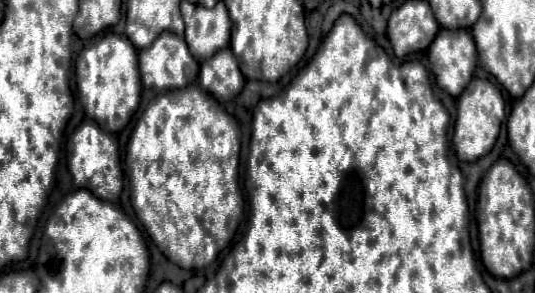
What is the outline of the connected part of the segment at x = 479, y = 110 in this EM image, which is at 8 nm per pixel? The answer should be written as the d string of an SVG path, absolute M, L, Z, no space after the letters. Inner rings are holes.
M473 78L473 82L469 82L469 86L465 88L457 102L457 120L453 134L457 158L463 162L475 162L487 152L491 152L501 130L501 120L505 120L505 104L501 90L491 80Z

